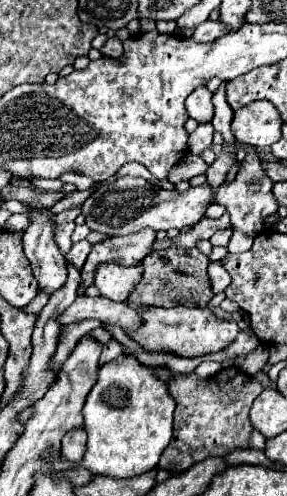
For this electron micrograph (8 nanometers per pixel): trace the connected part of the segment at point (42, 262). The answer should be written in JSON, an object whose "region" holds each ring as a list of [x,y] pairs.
{"region":[[[27,204],[27,208],[37,210],[37,214],[29,216],[31,226],[23,234],[25,256],[31,262],[33,276],[39,284],[39,292],[53,296],[67,282],[67,266],[59,248],[51,242],[51,220],[49,208]]]}

